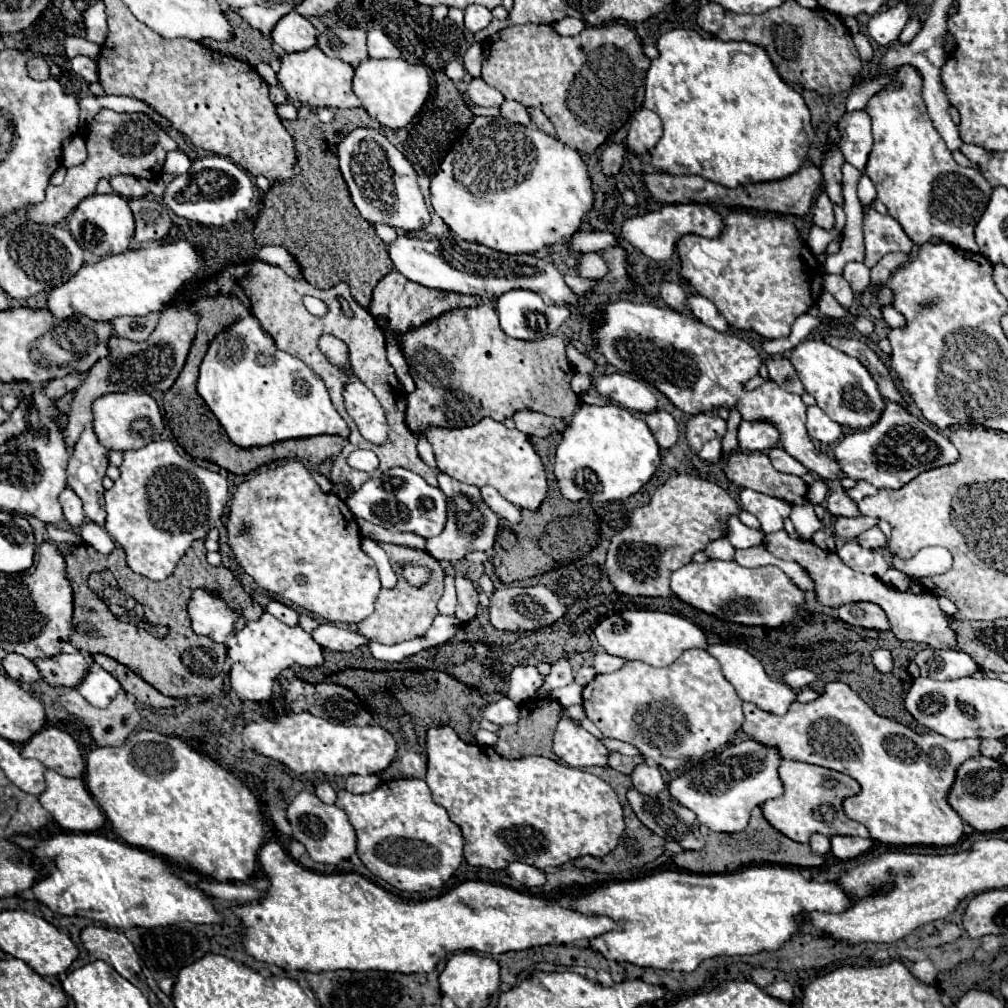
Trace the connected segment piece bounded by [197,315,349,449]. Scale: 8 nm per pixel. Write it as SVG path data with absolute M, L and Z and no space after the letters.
M255 317L219 333L201 363L197 393L219 419L229 439L243 449L315 435L349 435L349 425L333 407L323 379L301 359L279 351Z

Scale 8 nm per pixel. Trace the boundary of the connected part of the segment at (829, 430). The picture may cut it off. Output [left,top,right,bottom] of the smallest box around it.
[807,407,843,443]

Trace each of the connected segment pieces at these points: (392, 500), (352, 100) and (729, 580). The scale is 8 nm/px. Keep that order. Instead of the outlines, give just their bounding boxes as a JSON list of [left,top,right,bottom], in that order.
[[347,467,447,537],[277,47,359,109],[670,561,803,629]]

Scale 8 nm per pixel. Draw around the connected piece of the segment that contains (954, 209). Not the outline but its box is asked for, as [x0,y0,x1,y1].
[865,65,991,253]

